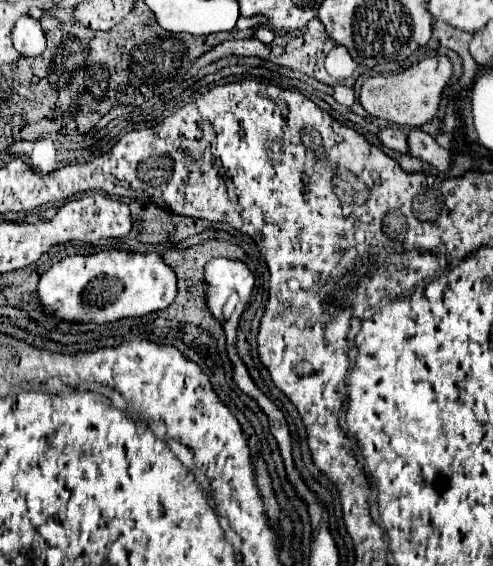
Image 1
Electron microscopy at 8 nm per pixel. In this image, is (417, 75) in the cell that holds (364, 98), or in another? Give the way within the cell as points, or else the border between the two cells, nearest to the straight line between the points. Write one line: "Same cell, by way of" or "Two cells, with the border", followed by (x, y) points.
Same cell, by way of (391, 93)

